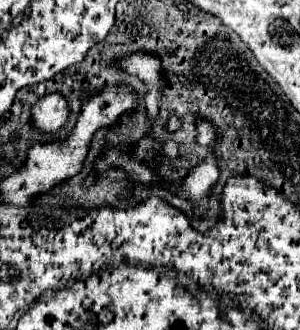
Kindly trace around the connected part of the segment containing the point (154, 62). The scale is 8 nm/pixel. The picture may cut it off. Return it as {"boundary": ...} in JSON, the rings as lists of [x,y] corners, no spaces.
{"boundary":[[[134,53],[134,55],[120,59],[120,63],[116,63],[116,67],[122,73],[136,75],[146,83],[146,87],[148,87],[148,95],[146,95],[148,115],[156,117],[160,91],[166,87],[166,81],[160,75],[160,59],[156,55],[148,55],[148,53]]]}

